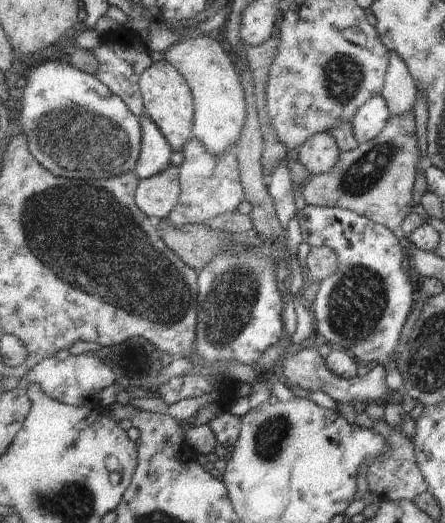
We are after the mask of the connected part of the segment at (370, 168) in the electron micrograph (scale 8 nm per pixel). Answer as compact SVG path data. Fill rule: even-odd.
M411 114L391 116L385 130L375 140L360 144L354 151L342 152L331 171L313 175L302 192L305 203L355 211L397 235L399 223L411 213L411 185L417 163L417 139Z

